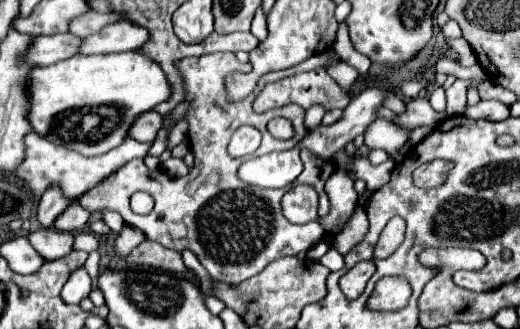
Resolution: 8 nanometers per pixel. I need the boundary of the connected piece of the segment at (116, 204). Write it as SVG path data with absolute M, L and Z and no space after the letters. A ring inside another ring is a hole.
M214 52L198 58L182 58L176 60L176 68L180 70L180 76L184 80L184 102L188 104L188 112L182 118L188 124L188 134L190 134L190 144L194 150L194 166L188 176L184 178L170 178L164 170L154 170L150 172L144 162L128 162L120 172L114 172L108 176L108 180L100 182L100 186L92 188L92 192L86 192L78 202L88 210L88 212L98 212L98 210L114 210L118 212L128 226L138 228L148 240L158 242L166 248L172 248L176 252L182 250L192 250L200 264L206 268L206 272L214 278L252 278L260 274L272 260L278 260L280 256L296 256L302 250L310 250L316 242L324 238L322 226L314 220L308 224L292 224L284 218L280 200L284 192L288 192L296 184L310 184L318 196L320 196L320 208L318 216L328 214L328 196L324 192L324 182L328 176L336 170L336 164L332 160L320 160L318 156L312 156L308 150L302 150L300 158L304 164L302 174L286 188L278 190L268 190L268 188L258 188L242 182L238 178L238 168L242 162L268 154L268 152L280 152L294 148L306 134L304 128L304 110L298 104L286 104L280 108L272 108L268 112L254 112L252 104L254 98L264 90L266 84L278 82L286 76L300 74L312 68L322 68L326 66L326 56L316 54L310 56L308 60L286 68L278 72L268 72L258 80L256 90L242 102L232 104L226 100L224 94L224 78L230 72L248 72L250 64L242 64L236 60L232 52ZM220 110L228 114L228 120L220 120ZM272 118L286 118L294 126L294 136L289 140L278 140L268 134L266 124ZM250 124L256 130L260 130L262 140L258 150L242 156L242 158L232 158L228 154L228 138L232 138L234 130L240 126ZM134 192L148 192L152 194L156 206L148 216L138 216L128 208L128 200Z

